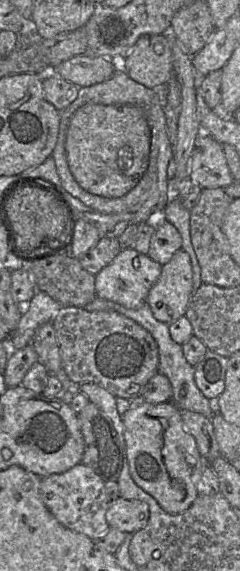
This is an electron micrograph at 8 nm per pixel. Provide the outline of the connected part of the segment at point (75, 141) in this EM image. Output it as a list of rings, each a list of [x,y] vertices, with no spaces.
[[[85,104],[72,116],[65,149],[69,170],[86,192],[119,198],[137,185],[149,164],[150,128],[142,107],[133,104]]]

